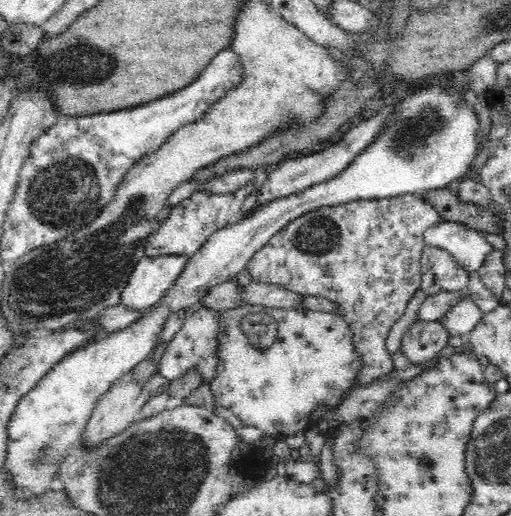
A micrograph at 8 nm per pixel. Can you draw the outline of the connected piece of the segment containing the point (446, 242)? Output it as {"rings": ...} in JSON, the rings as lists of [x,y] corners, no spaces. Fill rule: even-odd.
{"rings":[[[442,218],[428,227],[424,233],[424,242],[450,251],[468,273],[479,271],[495,249],[478,231]]]}

